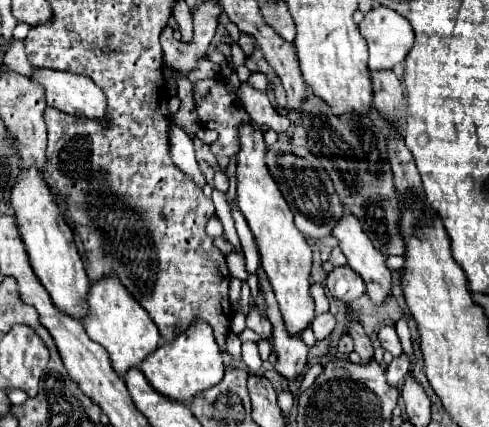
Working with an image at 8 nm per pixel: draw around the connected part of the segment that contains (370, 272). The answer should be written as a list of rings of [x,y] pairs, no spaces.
[[[344,216],[332,232],[338,238],[348,266],[360,274],[366,284],[366,294],[380,306],[392,292],[392,272],[386,266],[386,256],[374,248],[354,216]]]

